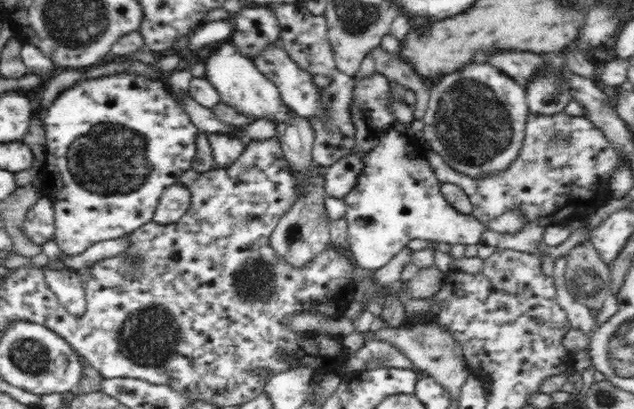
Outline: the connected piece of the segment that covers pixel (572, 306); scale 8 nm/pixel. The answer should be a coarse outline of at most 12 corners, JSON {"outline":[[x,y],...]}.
{"outline":[[566,257],[552,273],[559,306],[570,328],[591,337],[599,327],[591,309],[569,294],[564,278]]}

